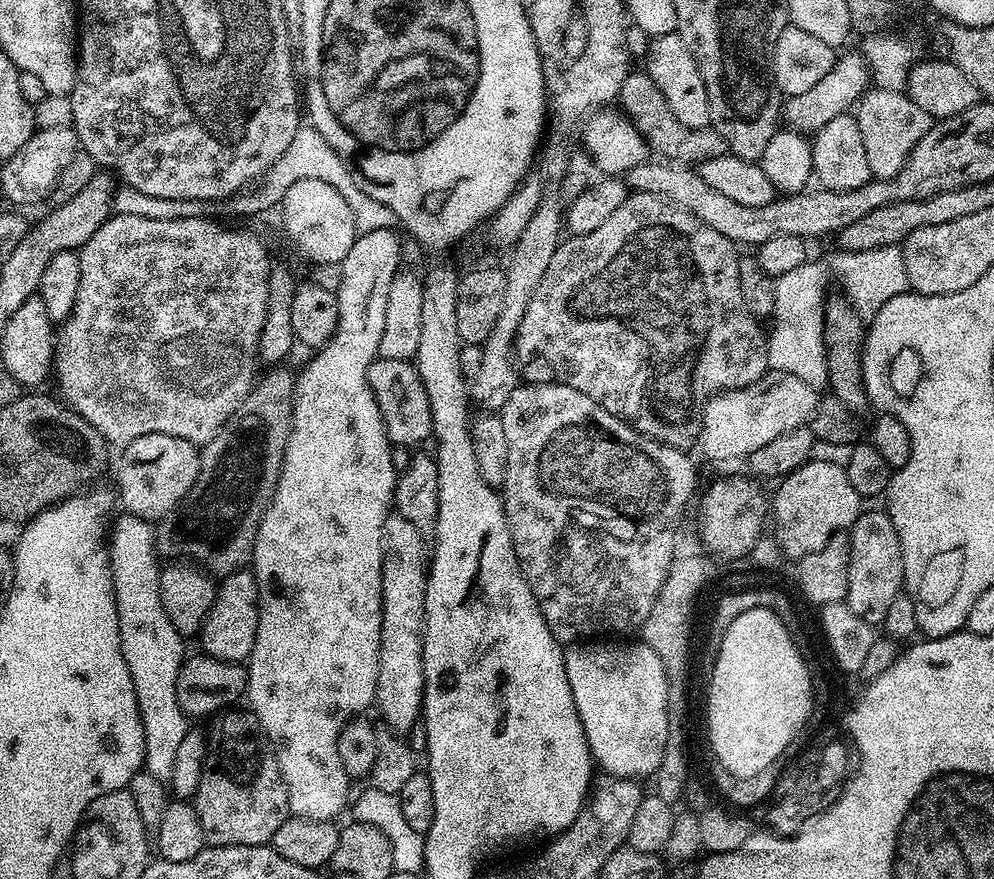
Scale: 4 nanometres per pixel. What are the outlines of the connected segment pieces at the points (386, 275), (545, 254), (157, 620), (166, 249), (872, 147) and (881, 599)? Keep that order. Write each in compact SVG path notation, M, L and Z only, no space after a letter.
M383 228L382 230L370 230L369 232L361 232L356 237L354 246L350 246L350 254L346 254L346 258L338 266L340 272L340 288L335 289L336 297L338 298L338 326L334 330L334 334L326 341L323 348L315 353L316 356L301 372L296 376L296 394L292 397L292 429L290 430L290 438L288 445L284 451L284 461L280 467L280 477L276 483L276 492L272 496L272 500L268 504L268 508L264 511L262 522L258 526L258 534L256 535L256 545L254 546L254 554L250 565L251 571L256 574L256 585L258 586L258 594L260 595L260 617L258 618L258 630L256 631L256 641L254 642L254 650L252 655L246 661L248 670L248 691L246 693L246 704L250 709L256 721L260 723L260 730L264 733L269 744L272 745L276 753L276 761L280 767L282 778L286 782L286 790L288 791L288 811L292 816L301 816L307 820L330 820L335 821L336 815L340 811L345 811L346 805L349 803L350 794L348 796L348 784L350 777L346 774L346 770L342 770L342 758L338 758L338 734L344 729L344 725L349 720L359 717L369 707L370 709L376 703L376 687L378 686L378 666L380 665L380 627L382 626L382 606L384 599L382 598L382 562L384 561L384 547L380 539L382 538L382 526L389 516L390 509L394 504L394 493L396 491L396 482L398 473L394 470L394 462L390 462L390 454L393 450L393 445L390 443L388 435L384 430L382 422L382 414L378 410L378 402L374 398L374 394L368 385L368 368L380 356L380 343L382 342L382 330L386 326L386 297L390 295L390 282L394 282L396 273L401 271L400 264L400 236L399 231Z
M544 194L538 210L534 210L534 218L526 222L526 230L511 245L508 264L504 268L506 278L506 295L502 301L502 310L498 313L498 322L494 322L494 330L490 330L490 338L482 346L482 367L470 381L470 396L484 410L503 409L504 403L518 386L518 368L514 363L514 345L516 331L522 322L522 314L530 304L530 298L542 282L542 274L546 274L546 266L550 266L550 258L554 258L554 250L562 243L562 200L550 194Z
M118 516L110 528L110 563L112 588L116 591L120 649L134 682L134 694L138 698L138 710L144 727L143 771L168 782L174 774L178 746L190 731L189 717L184 715L182 706L178 706L178 670L186 659L186 640L174 622L166 618L166 606L162 606L162 564L156 551L153 525L137 516Z
M109 215L105 220L104 225L93 234L92 237L84 243L83 248L79 249L78 255L80 258L80 277L78 278L78 290L74 298L74 306L70 310L68 317L62 322L61 330L58 332L58 343L54 348L54 380L60 383L59 395L63 397L69 408L79 414L82 418L86 418L86 422L90 422L90 426L94 426L100 433L103 434L105 441L109 445L123 446L134 442L138 438L142 438L146 434L170 434L174 438L186 438L186 442L203 446L209 444L212 439L218 434L218 430L222 430L222 426L234 414L234 410L238 410L238 406L246 398L246 394L252 391L254 381L257 379L258 357L258 338L262 334L262 322L266 322L266 310L268 309L268 270L270 267L270 259L264 253L264 244L256 236L251 236L248 232L231 232L228 228L223 228L220 224L215 224L217 221L212 218L203 216L191 216L190 218L182 218L181 220L155 220L154 218L134 218L133 216L117 216Z
M883 86L869 87L856 101L854 115L858 131L862 134L862 146L866 149L866 162L870 166L873 180L889 180L902 170L910 158L914 146L932 128L934 118L914 106L914 102L903 91L886 90Z
M861 511L860 516L848 532L850 542L850 566L848 567L848 585L846 586L847 604L858 618L873 626L883 625L886 610L894 602L894 598L902 595L904 587L904 563L902 562L902 546L898 542L898 534L894 530L894 522L890 522L887 511Z

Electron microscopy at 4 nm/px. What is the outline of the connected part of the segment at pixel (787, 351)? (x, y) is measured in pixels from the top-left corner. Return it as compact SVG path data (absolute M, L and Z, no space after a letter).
M809 262L775 277L774 283L776 329L767 333L768 367L773 372L794 374L794 378L802 378L814 389L823 389L828 383L824 357L824 287L828 272L822 265Z

